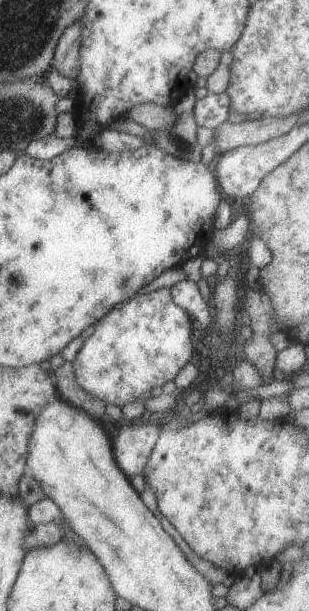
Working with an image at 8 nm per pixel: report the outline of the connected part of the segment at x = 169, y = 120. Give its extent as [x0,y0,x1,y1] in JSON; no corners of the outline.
[127,102,176,132]

